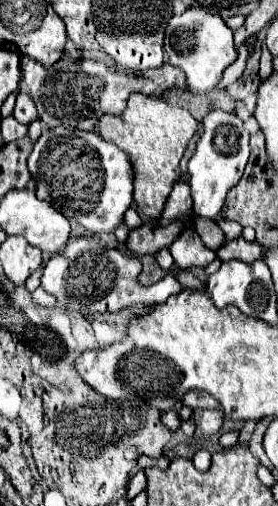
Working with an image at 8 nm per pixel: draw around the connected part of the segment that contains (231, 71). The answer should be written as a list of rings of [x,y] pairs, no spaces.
[[[243,44],[243,46],[239,46],[239,58],[227,68],[227,72],[223,74],[223,80],[217,84],[217,90],[223,90],[223,88],[227,88],[231,82],[235,82],[235,80],[243,74],[245,62],[247,62],[247,46]]]

